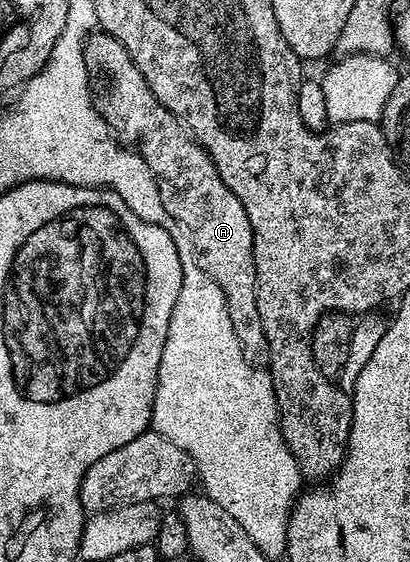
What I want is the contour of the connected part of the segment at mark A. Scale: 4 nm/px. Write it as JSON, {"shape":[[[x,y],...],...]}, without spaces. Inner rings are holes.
{"shape":[[[95,31],[86,39],[84,61],[88,71],[90,97],[96,111],[121,144],[133,147],[148,163],[164,199],[164,211],[186,230],[192,239],[198,267],[207,273],[223,292],[232,328],[239,339],[244,359],[256,368],[270,364],[270,348],[260,323],[260,307],[256,307],[256,263],[252,227],[244,203],[228,191],[224,179],[216,171],[210,156],[190,136],[185,125],[156,99],[148,87],[140,67],[132,63],[124,43],[112,35]]]}

